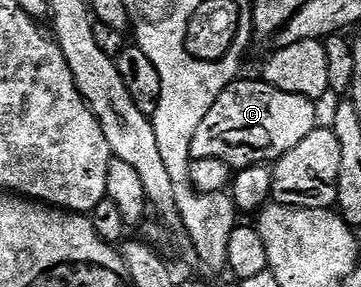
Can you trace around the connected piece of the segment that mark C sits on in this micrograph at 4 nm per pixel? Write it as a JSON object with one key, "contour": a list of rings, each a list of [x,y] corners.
{"contour":[[[237,79],[202,118],[191,143],[193,160],[218,158],[234,170],[273,163],[298,146],[318,126],[317,103],[304,95],[278,91],[261,79]]]}

